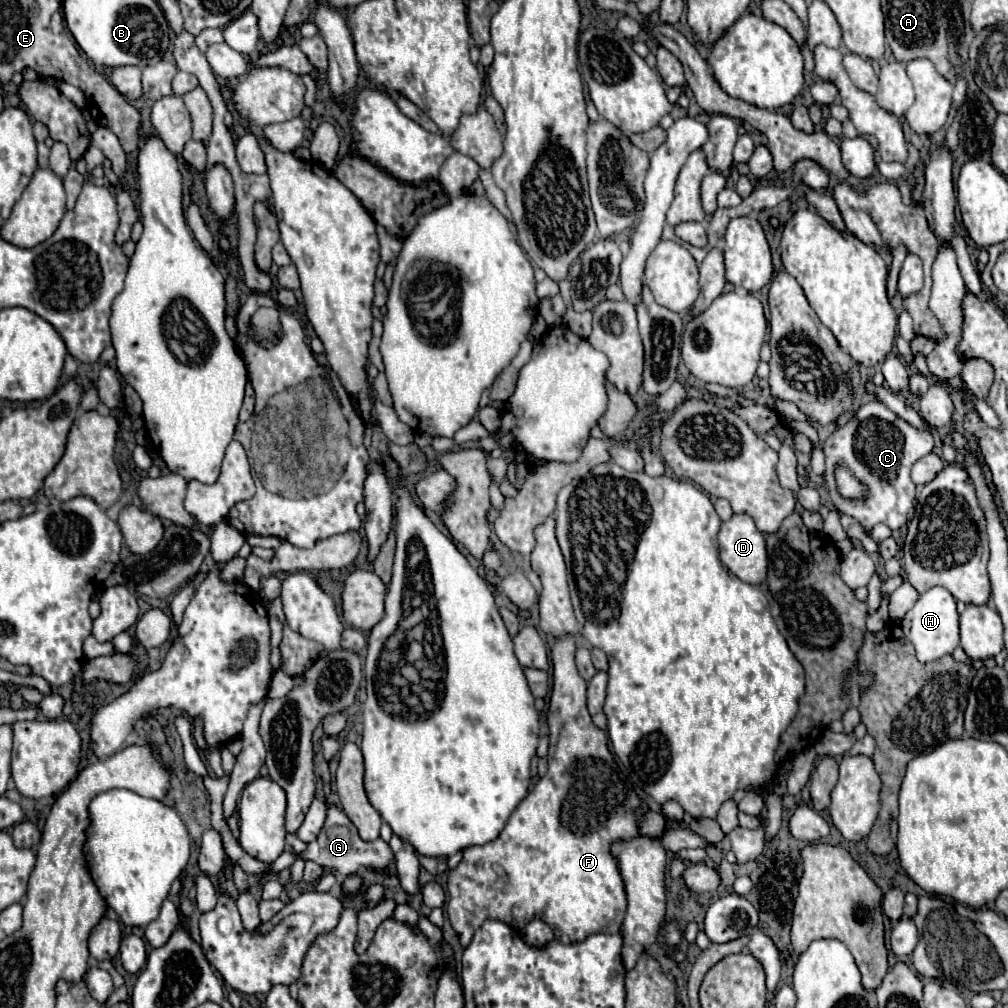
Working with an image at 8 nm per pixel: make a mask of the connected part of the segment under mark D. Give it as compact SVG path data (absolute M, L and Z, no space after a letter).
M734 514L730 520L722 522L718 530L718 546L720 546L720 558L724 566L734 576L738 576L742 582L762 584L766 580L766 570L768 570L766 542L764 542L764 536L758 532L754 520L748 514Z

